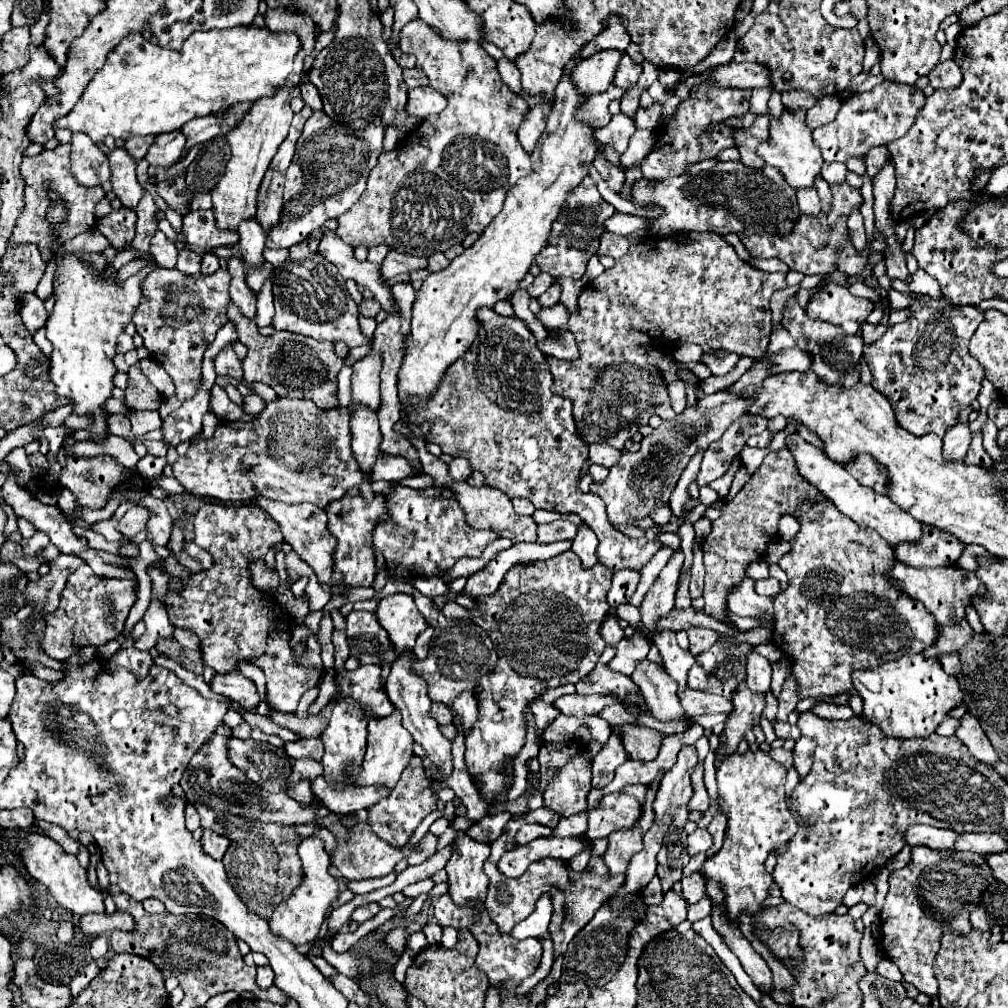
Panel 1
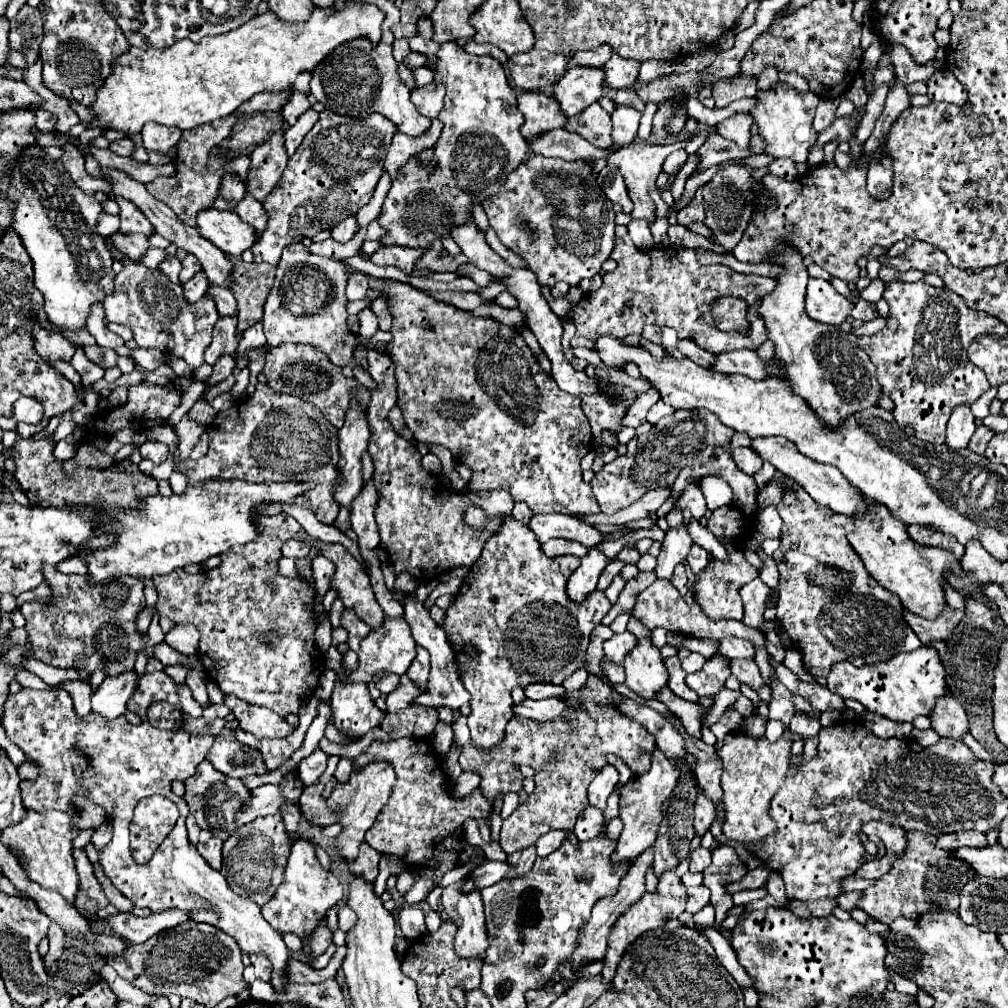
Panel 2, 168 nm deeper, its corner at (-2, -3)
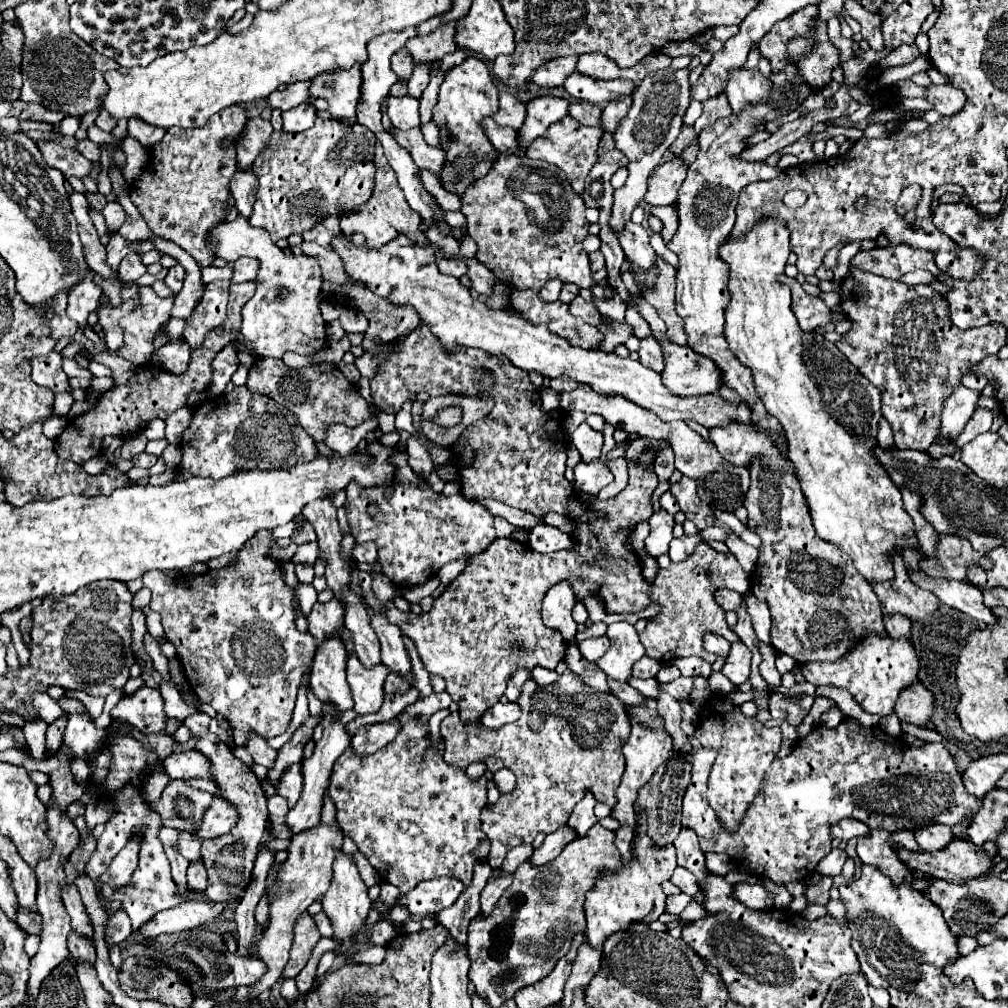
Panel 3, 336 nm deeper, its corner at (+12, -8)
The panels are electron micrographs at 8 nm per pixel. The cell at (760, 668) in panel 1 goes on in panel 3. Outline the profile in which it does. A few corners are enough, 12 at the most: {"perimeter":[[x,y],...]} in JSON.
{"perimeter":[[705,633],[703,645],[717,657],[725,657],[729,641],[717,633]]}

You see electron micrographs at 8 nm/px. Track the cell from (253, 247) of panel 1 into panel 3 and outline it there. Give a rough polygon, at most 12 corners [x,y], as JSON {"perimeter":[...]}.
{"perimeter":[[237,169],[231,195],[239,215],[253,211],[257,177],[253,169]]}

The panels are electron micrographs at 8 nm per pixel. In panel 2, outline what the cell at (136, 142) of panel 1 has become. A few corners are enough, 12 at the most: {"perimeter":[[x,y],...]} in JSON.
{"perimeter":[[131,138],[111,142],[111,148],[119,156],[131,156],[135,150]]}

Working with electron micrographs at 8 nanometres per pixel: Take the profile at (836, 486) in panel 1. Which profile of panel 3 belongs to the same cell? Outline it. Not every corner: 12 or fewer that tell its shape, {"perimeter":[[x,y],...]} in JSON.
{"perimeter":[[743,423],[711,427],[709,441],[721,457],[747,467],[767,455],[793,471],[765,433]]}

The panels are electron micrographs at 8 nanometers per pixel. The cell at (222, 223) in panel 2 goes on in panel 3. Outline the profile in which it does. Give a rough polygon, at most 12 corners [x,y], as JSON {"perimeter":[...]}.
{"perimeter":[[241,215],[217,257],[259,259],[241,335],[263,357],[327,345],[319,263]]}

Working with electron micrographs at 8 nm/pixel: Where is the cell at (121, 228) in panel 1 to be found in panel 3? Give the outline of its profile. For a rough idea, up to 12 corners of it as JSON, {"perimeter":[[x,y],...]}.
{"perimeter":[[129,253],[119,265],[119,279],[135,283],[147,267]]}

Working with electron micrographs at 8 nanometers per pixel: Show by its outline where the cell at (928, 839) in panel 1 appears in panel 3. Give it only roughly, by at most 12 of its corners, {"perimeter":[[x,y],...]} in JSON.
{"perimeter":[[841,819],[831,827],[833,839],[853,839],[869,833],[855,819]]}

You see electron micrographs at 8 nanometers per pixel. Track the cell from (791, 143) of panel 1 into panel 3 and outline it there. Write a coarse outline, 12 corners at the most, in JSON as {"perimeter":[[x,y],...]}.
{"perimeter":[[739,67],[725,93],[731,109],[767,101],[771,81],[759,69]]}

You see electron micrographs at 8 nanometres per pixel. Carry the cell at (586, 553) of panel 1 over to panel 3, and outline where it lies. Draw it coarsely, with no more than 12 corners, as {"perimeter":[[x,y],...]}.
{"perimeter":[[557,583],[543,599],[545,627],[569,643],[577,633],[571,617],[575,595],[569,583]]}

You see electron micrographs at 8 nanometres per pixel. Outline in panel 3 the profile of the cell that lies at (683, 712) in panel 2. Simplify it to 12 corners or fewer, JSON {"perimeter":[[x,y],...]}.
{"perimeter":[[607,679],[609,691],[625,705],[643,703],[643,695],[627,683]]}

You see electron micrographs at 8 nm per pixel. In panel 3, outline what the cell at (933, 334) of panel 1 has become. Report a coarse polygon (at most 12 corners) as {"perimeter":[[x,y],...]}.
{"perimeter":[[849,265],[837,349],[883,395],[897,449],[927,449],[943,401],[1005,345],[947,299]]}

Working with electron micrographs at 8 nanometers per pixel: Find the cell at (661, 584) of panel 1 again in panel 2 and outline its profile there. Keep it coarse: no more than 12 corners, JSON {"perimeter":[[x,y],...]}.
{"perimeter":[[669,528],[655,574],[671,580],[693,546],[687,530]]}

